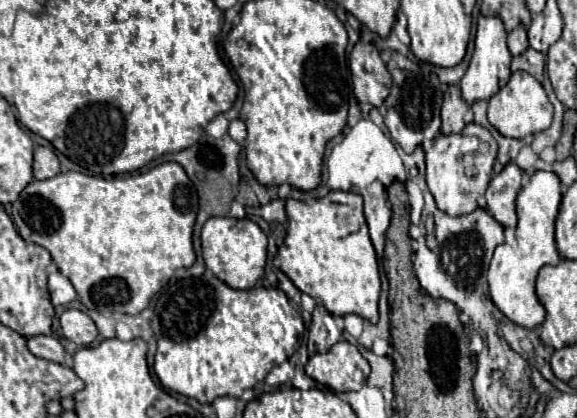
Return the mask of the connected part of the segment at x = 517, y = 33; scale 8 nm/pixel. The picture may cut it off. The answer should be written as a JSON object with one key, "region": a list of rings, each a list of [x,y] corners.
{"region":[[[515,28],[509,36],[507,36],[507,46],[509,46],[509,52],[513,54],[513,56],[519,56],[519,54],[523,54],[527,48],[529,48],[529,44],[527,44],[527,30],[525,28]]]}

